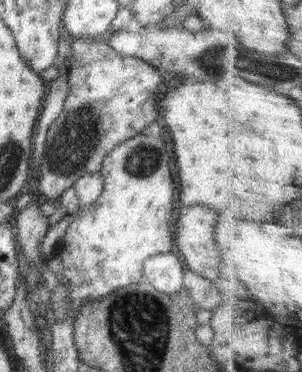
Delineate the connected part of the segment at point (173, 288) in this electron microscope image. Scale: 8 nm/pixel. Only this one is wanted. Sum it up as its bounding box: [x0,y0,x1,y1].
[142,251,186,294]

